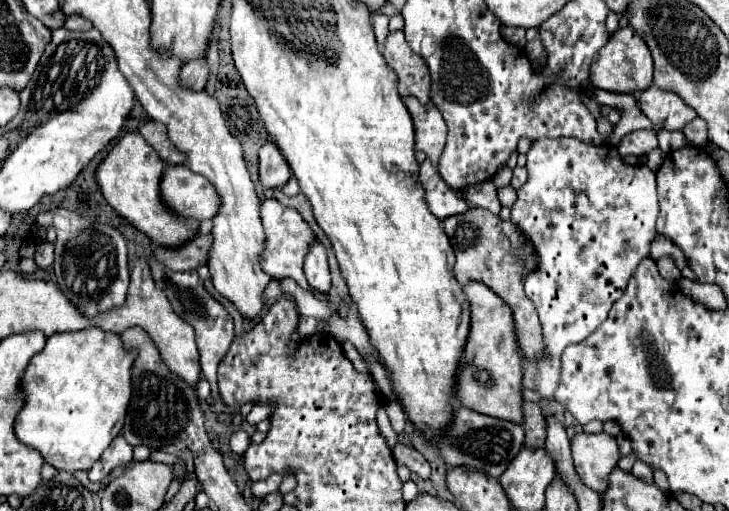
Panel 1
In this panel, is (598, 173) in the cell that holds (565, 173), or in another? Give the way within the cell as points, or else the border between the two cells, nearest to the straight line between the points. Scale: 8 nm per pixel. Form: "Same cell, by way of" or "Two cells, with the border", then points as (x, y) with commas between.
Same cell, by way of (573, 176), (586, 167)

